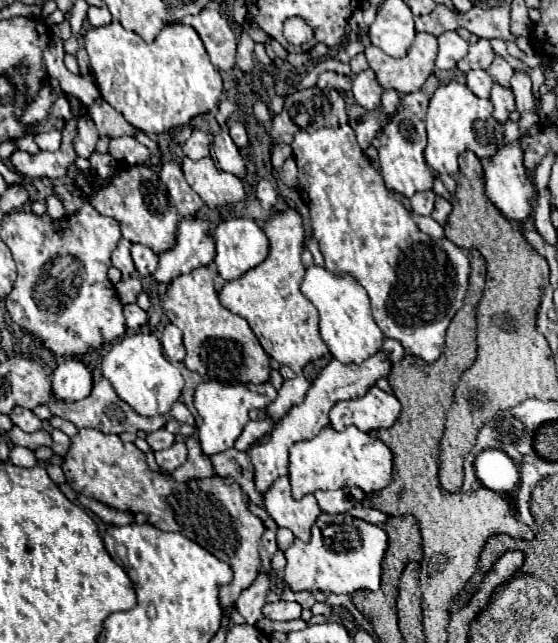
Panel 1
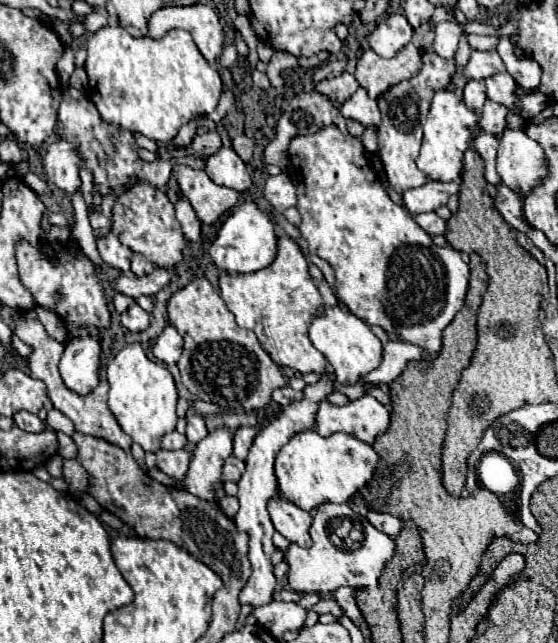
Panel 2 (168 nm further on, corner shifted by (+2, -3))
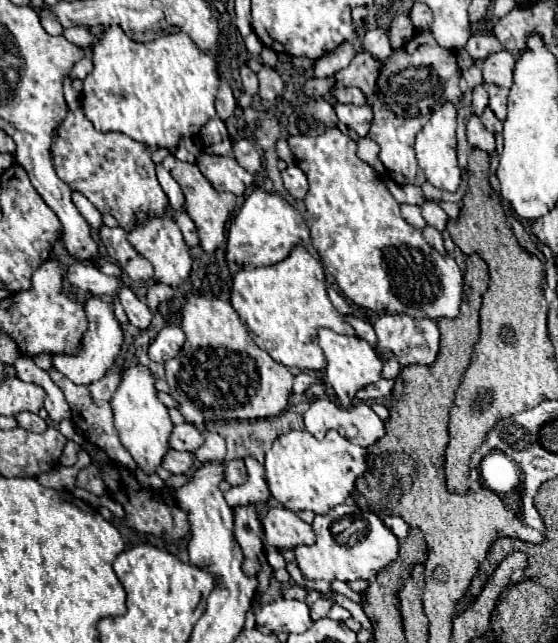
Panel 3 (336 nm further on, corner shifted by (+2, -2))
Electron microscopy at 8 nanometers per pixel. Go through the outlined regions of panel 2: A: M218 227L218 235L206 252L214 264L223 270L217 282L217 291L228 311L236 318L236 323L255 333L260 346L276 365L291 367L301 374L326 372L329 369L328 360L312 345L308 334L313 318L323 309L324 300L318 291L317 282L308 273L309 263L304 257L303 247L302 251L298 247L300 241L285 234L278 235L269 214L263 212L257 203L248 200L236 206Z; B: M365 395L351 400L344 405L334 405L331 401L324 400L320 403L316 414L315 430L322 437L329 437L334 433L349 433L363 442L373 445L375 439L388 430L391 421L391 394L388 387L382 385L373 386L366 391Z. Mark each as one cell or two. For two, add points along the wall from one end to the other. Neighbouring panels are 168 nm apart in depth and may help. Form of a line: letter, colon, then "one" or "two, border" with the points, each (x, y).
A: two, border (278, 235), (276, 237), (275, 256), (266, 266), (247, 273), (227, 271), (223, 273)
B: two, border (367, 393), (378, 400), (389, 408)

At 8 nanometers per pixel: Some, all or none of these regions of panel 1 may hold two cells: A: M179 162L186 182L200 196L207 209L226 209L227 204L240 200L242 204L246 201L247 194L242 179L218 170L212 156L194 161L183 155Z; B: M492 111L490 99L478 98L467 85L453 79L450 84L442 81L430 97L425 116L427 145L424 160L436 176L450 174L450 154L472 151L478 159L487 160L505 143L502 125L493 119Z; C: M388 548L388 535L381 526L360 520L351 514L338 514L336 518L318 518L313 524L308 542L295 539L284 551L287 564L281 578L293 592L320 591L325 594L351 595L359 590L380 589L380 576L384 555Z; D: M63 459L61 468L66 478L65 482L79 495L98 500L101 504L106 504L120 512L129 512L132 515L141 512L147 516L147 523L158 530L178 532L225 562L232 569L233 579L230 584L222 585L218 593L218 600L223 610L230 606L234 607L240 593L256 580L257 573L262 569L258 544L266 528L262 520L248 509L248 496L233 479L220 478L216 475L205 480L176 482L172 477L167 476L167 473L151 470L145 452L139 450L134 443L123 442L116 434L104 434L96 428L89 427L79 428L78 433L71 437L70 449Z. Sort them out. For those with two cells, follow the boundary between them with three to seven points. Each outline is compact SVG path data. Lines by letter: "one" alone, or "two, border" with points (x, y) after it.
A: one
B: one
C: one
D: one

